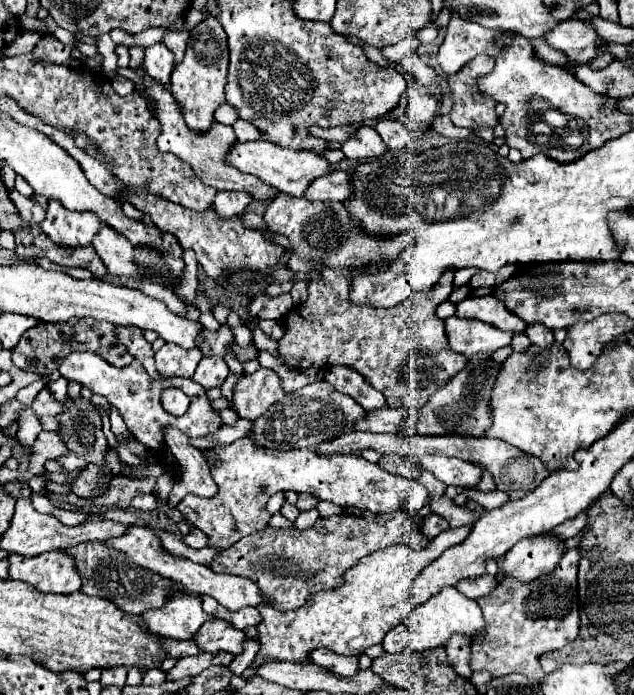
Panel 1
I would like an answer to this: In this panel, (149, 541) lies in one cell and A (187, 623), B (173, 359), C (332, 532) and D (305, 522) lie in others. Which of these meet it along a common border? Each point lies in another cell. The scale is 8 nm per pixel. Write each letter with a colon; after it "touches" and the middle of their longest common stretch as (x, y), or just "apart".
A: touches (192, 593)
B: apart
C: touches (243, 577)
D: apart

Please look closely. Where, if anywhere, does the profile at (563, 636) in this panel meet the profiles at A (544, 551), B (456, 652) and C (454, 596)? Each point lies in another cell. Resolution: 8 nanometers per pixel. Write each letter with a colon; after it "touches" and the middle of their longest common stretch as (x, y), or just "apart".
A: touches (538, 577)
B: touches (470, 655)
C: touches (483, 619)

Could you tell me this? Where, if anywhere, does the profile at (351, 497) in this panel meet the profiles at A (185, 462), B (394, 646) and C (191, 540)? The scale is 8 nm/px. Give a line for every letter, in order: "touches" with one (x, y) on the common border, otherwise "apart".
A: touches (211, 477)
B: apart
C: touches (202, 531)

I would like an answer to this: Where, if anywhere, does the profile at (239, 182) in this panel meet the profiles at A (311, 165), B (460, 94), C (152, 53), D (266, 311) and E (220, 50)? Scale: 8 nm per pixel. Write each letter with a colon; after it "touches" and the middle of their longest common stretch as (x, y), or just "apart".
A: touches (245, 172)
B: apart
C: touches (154, 77)
D: apart
E: touches (183, 114)

